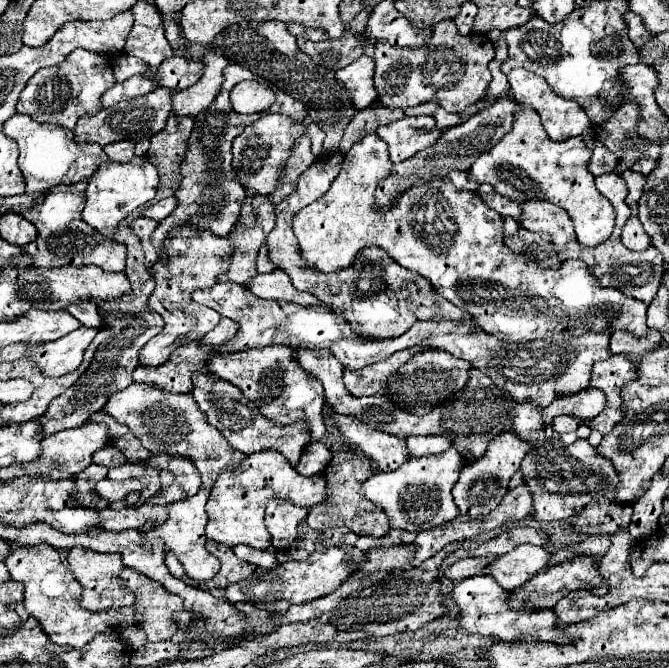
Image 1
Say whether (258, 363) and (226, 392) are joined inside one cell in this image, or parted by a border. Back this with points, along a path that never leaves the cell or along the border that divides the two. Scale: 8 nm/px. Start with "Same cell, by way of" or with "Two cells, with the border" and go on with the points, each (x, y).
Two cells, with the border (209, 372), (215, 373), (224, 381), (233, 383), (244, 395), (247, 395), (254, 403), (257, 403), (260, 413), (264, 417), (276, 421)

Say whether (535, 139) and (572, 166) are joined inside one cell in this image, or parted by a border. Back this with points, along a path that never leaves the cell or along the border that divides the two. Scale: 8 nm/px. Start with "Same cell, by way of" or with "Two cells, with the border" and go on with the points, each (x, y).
Same cell, by way of (534, 174)

